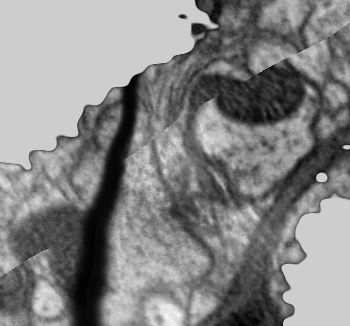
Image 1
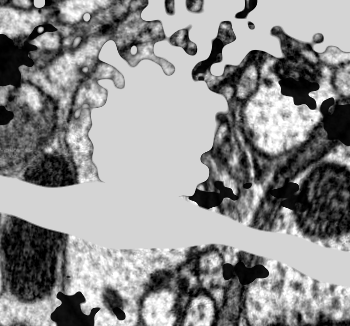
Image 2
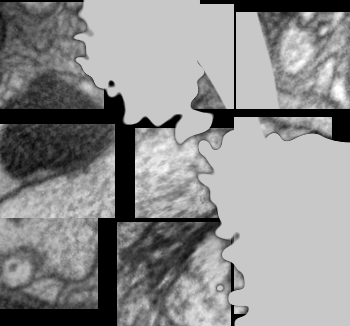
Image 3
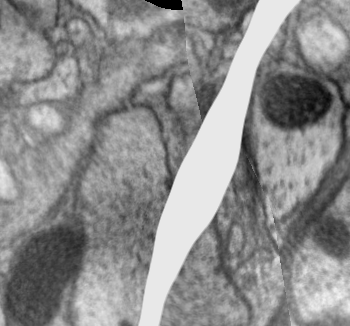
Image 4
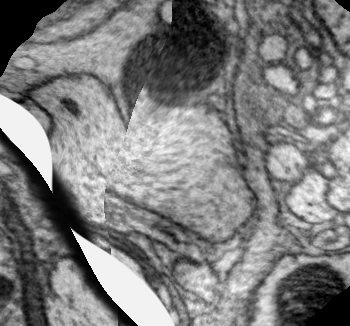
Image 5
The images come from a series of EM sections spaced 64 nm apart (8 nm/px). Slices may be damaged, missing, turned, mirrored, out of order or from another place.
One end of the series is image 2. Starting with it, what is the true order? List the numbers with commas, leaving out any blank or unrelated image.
2, 4, 5, 1, 3

